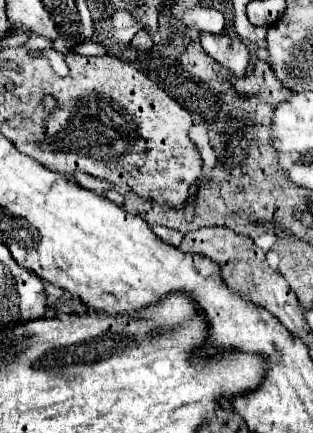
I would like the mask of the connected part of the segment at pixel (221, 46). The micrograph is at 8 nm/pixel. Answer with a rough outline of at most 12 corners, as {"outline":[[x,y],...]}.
{"outline":[[201,33],[203,49],[237,77],[249,69],[249,49],[229,35]]}

